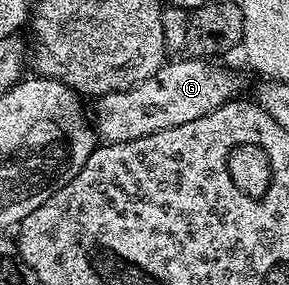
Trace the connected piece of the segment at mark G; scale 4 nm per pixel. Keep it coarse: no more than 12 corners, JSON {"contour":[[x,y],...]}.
{"contour":[[202,58],[97,101],[97,135],[144,138],[224,107],[238,80]]}

